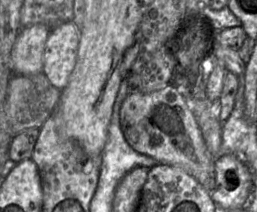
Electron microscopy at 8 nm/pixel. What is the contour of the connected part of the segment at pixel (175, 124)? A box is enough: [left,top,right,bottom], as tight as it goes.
[120,82,214,193]

